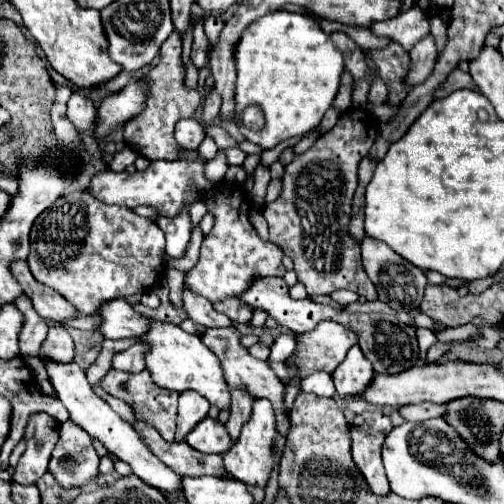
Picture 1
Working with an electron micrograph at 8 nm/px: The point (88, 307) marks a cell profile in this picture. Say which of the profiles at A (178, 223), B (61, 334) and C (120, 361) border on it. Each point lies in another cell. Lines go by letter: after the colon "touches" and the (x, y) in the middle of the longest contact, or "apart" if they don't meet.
A: touches (163, 233)
B: apart
C: apart

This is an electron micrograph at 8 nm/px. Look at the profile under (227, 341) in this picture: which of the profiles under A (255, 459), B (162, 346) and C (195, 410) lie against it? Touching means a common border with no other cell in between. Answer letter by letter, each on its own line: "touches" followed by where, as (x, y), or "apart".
A: touches (272, 408)
B: touches (218, 360)
C: apart

